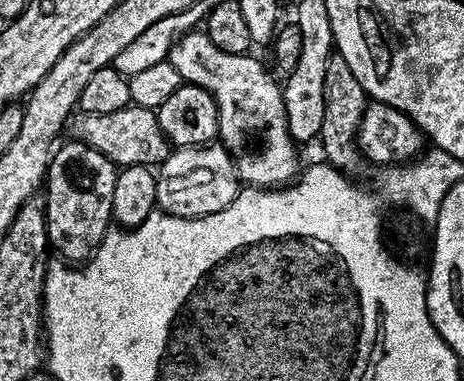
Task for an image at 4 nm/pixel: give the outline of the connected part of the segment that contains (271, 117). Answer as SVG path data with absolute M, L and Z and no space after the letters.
M195 30L185 32L174 43L168 63L181 75L187 84L195 84L208 94L218 104L218 140L223 148L234 159L234 168L238 171L238 179L243 185L261 188L276 188L286 186L295 179L299 171L298 164L294 161L294 148L296 142L290 137L282 88L266 73L266 68L254 57L254 54L228 54L220 50L220 46L212 46L205 31Z

